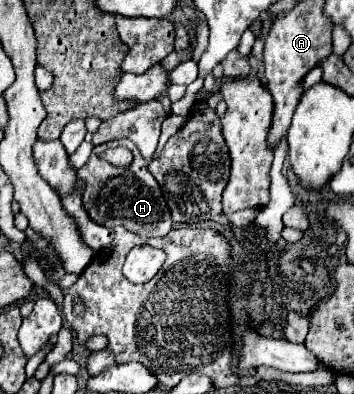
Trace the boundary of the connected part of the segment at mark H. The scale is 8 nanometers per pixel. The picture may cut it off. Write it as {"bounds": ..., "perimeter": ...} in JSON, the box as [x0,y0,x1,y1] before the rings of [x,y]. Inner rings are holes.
{"bounds":[78,140,172,238],"perimeter":[[[112,140],[108,144],[96,146],[92,150],[88,162],[78,170],[78,174],[86,182],[82,204],[84,204],[90,220],[94,220],[96,224],[102,224],[106,228],[126,226],[126,230],[130,230],[138,236],[146,236],[146,238],[164,236],[172,230],[170,210],[162,198],[162,190],[160,190],[158,182],[148,172],[148,158],[142,158],[142,154],[136,150],[136,146],[132,142]],[[116,146],[124,146],[134,154],[134,160],[128,168],[116,168],[98,158],[100,152],[104,152],[106,148],[116,148]]]}

